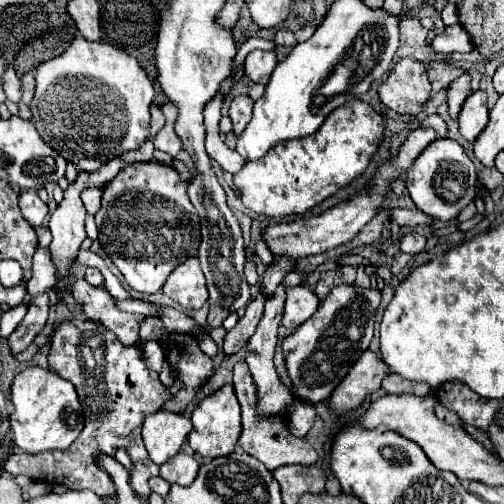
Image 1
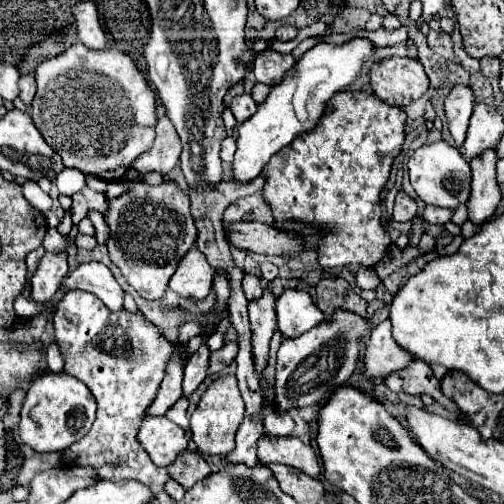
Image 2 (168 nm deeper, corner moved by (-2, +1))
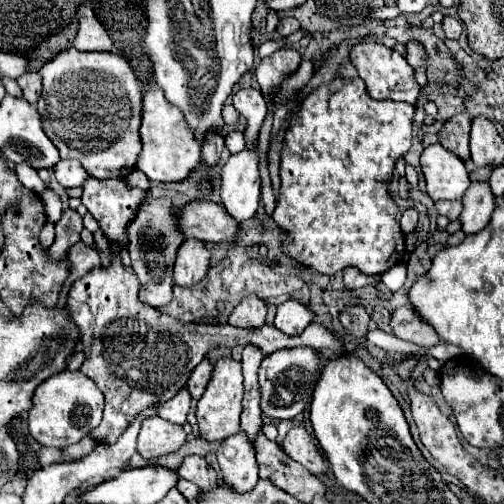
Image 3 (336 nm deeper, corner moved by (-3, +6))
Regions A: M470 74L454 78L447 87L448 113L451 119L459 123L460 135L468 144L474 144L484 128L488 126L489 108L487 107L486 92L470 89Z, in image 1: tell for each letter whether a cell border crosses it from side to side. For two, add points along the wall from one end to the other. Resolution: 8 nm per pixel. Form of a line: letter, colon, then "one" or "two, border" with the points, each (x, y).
A: two, border (473, 92), (461, 107), (458, 121)

